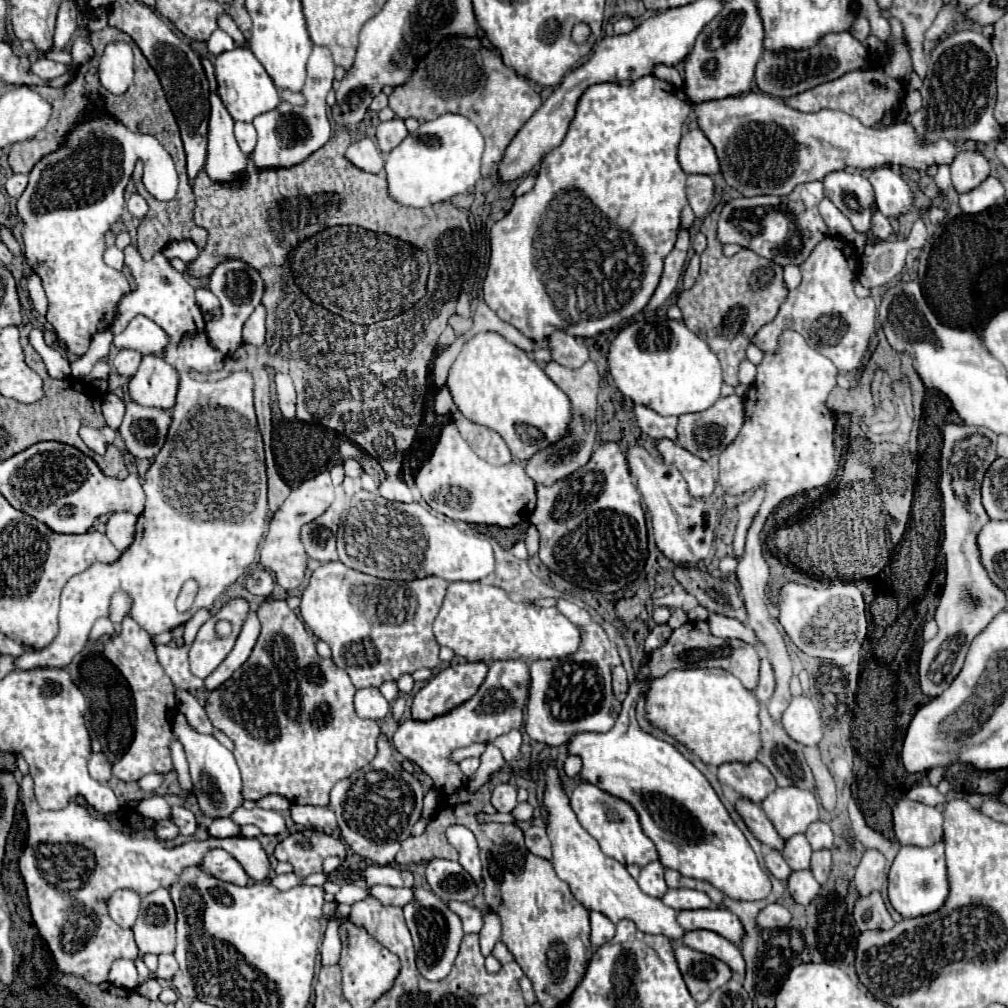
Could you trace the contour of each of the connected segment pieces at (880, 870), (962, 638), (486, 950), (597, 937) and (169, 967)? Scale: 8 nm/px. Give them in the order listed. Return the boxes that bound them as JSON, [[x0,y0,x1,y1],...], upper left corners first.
[[854,850,884,894],[920,423,1006,698],[480,908,500,956],[590,912,616,948],[156,954,178,982]]

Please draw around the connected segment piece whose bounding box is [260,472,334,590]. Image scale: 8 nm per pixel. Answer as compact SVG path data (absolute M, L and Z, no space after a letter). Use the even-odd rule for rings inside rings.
M320 472L318 476L302 482L298 488L290 492L290 496L284 500L282 508L274 512L270 520L270 530L264 540L264 546L260 550L260 562L266 572L272 572L276 582L284 590L294 590L304 582L306 570L308 570L308 554L300 542L302 526L308 522L314 522L318 516L322 516L334 500L334 486L328 472Z

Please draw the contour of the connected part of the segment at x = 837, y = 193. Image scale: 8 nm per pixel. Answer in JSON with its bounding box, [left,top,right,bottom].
[824,170,876,238]

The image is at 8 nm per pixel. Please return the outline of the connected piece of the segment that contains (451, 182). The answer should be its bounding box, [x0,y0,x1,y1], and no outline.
[386,114,484,208]

